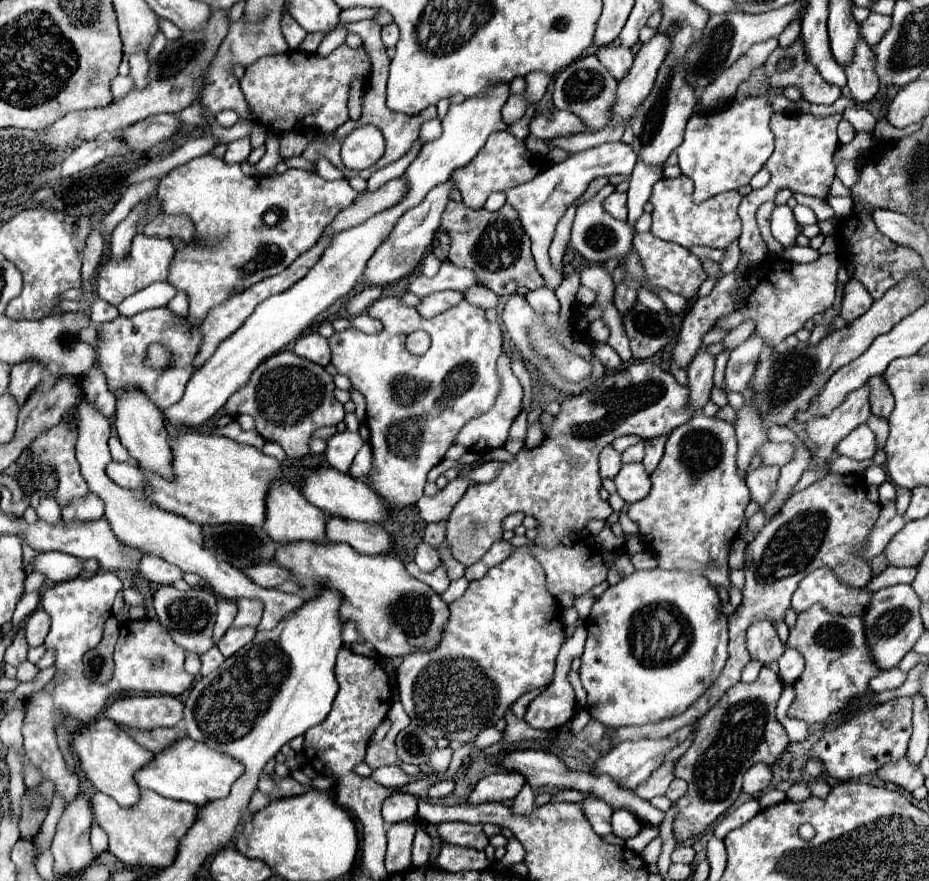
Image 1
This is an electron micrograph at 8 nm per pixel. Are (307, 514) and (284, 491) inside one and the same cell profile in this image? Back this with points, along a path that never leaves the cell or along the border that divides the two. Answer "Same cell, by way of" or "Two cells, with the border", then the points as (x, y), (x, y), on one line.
Same cell, by way of (290, 507)

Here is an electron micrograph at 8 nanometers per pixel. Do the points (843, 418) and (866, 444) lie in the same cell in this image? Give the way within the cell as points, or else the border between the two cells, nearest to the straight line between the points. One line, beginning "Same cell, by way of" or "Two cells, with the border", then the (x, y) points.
Two cells, with the border (834, 455), (836, 445), (844, 437), (847, 437), (854, 429), (856, 429), (856, 427), (866, 424)

